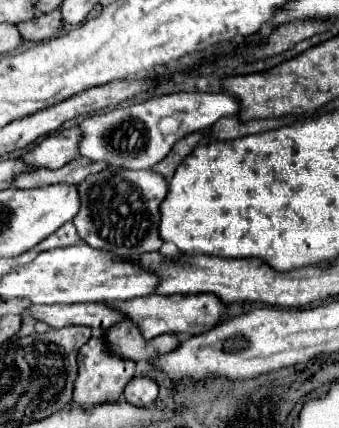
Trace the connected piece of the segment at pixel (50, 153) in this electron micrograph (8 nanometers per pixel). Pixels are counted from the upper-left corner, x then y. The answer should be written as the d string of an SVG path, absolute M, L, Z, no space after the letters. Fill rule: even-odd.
M60 129L54 135L48 135L32 151L20 157L22 163L36 169L60 169L68 161L76 159L76 145L80 141L78 129Z

